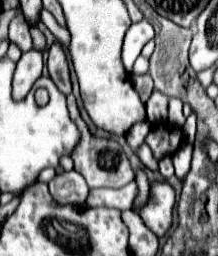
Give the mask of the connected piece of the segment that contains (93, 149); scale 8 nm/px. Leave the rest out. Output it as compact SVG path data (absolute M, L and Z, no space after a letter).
M69 93L67 95L67 107L69 107L69 115L71 119L77 123L79 131L81 131L81 143L77 145L77 149L73 151L73 161L75 161L75 169L87 179L87 185L91 189L97 189L97 187L123 187L127 183L131 183L135 179L135 171L129 163L129 157L125 155L125 151L121 149L121 145L113 139L105 139L105 137L97 137L89 131L87 123L83 121L81 113L79 113L79 107L77 107L77 101L75 101L75 95Z

